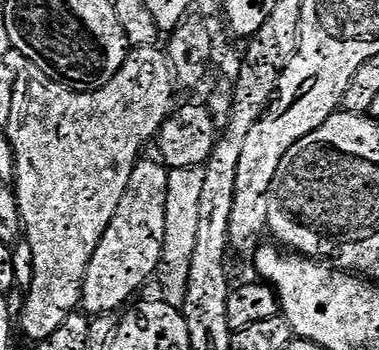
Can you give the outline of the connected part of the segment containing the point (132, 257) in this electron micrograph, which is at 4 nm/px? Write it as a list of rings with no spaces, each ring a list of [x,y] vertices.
[[[155,162],[144,163],[138,164],[133,172],[135,197],[131,205],[118,210],[113,217],[89,264],[83,301],[86,306],[89,304],[90,314],[109,313],[112,309],[121,308],[129,297],[133,295],[135,297],[140,292],[146,279],[152,275],[162,259],[164,242],[162,238],[165,236],[165,218],[171,181],[163,174],[157,174]]]

